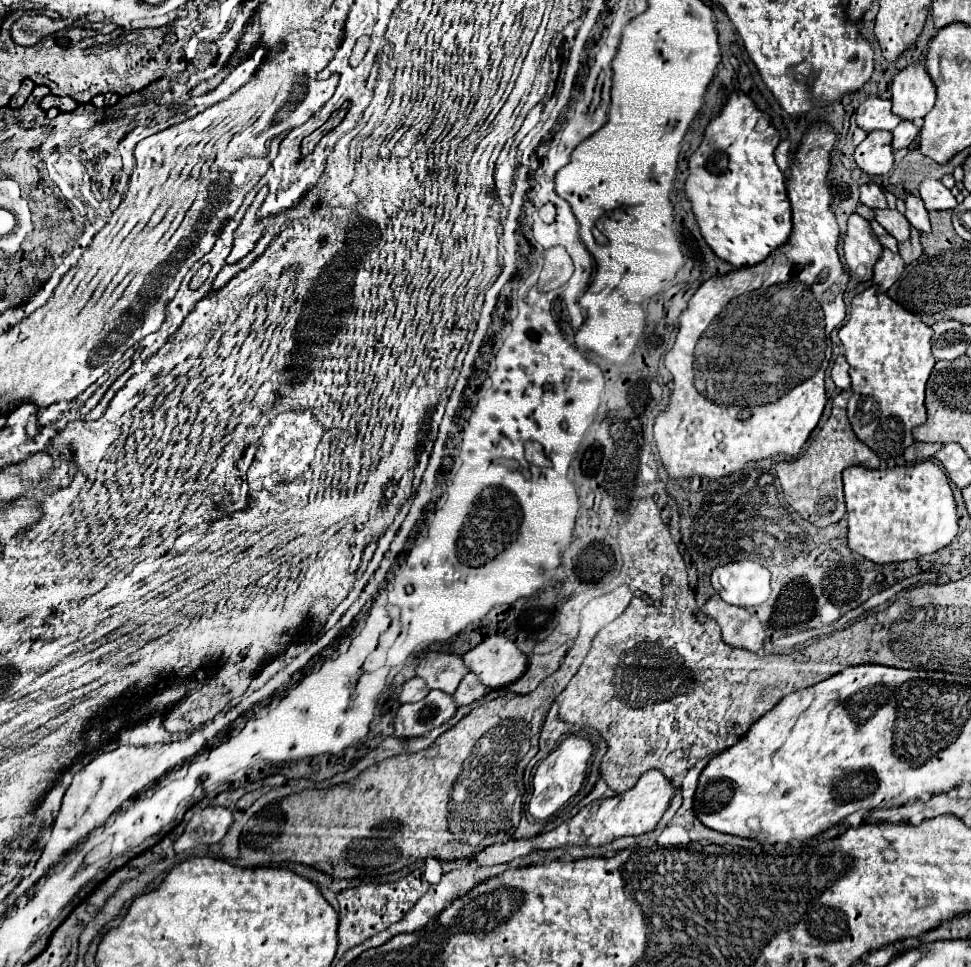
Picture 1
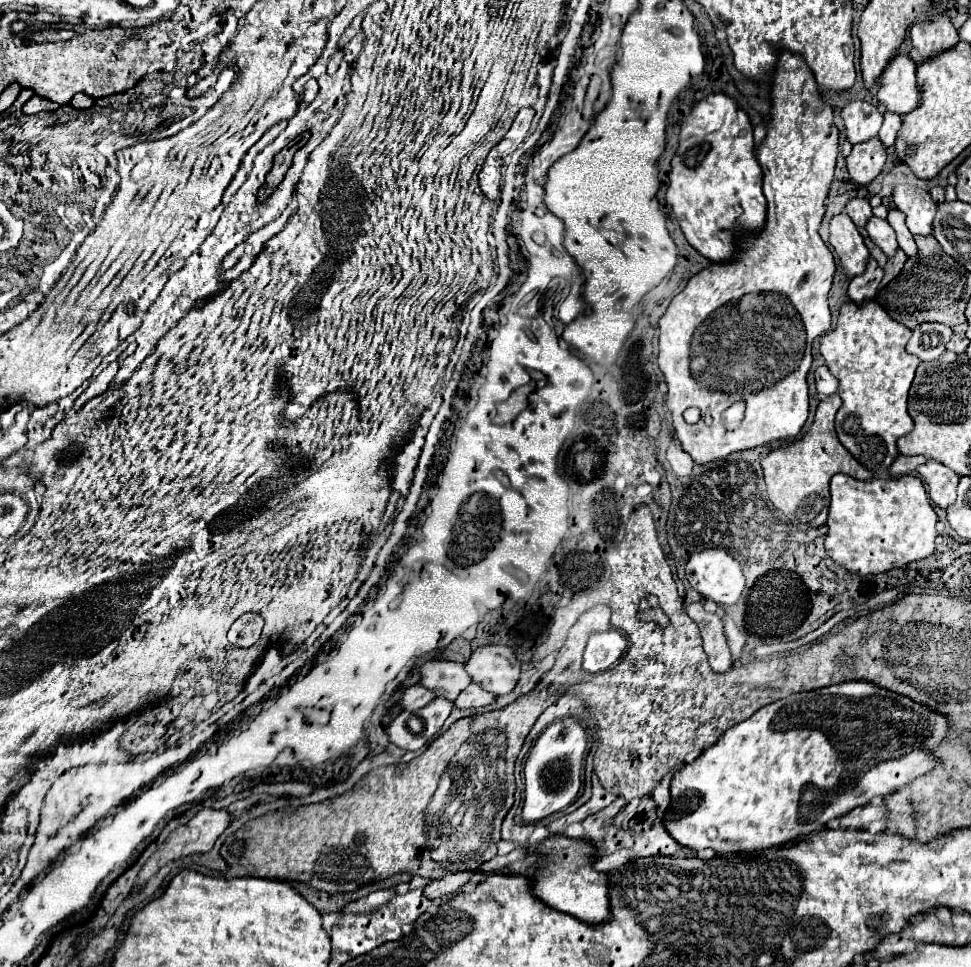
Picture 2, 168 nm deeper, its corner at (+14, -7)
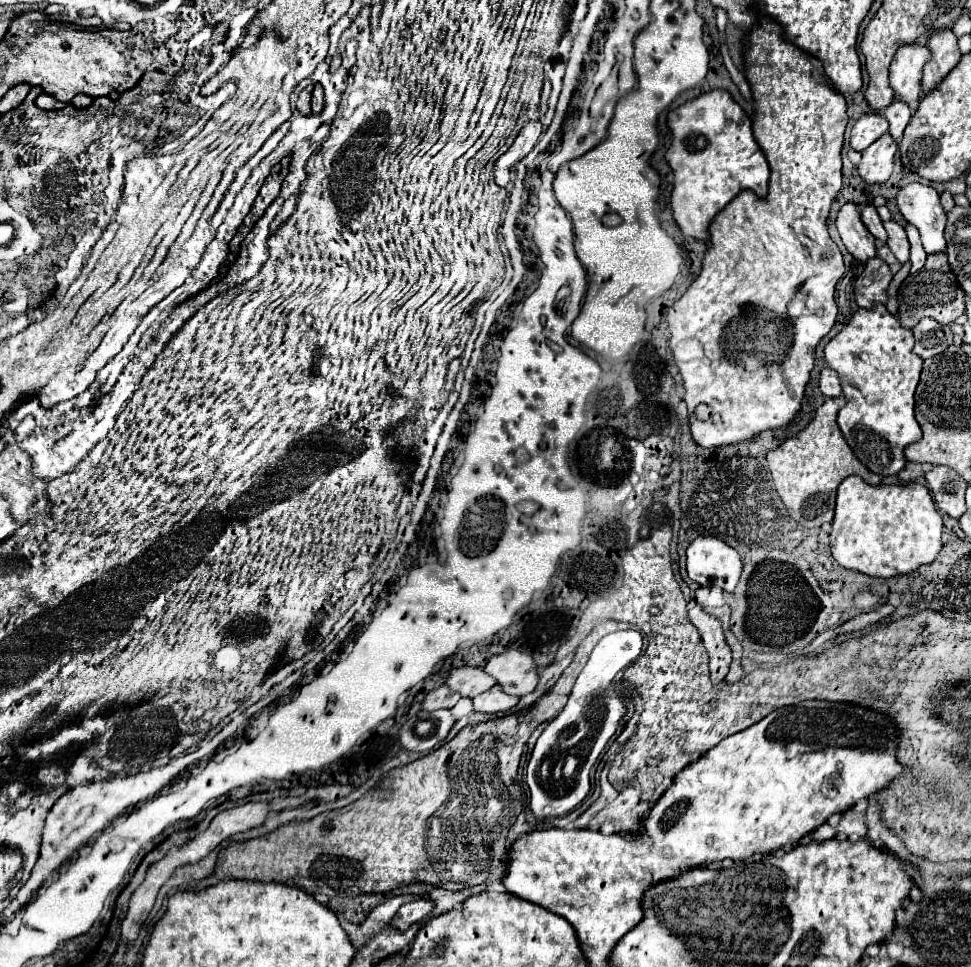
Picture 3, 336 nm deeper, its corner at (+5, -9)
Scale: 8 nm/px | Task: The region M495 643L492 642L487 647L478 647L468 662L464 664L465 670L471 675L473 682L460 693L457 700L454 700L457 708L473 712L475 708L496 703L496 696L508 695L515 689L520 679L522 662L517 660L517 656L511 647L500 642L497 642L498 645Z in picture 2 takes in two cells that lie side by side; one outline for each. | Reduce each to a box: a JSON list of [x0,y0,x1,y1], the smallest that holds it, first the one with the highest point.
[[464,643,522,696],[454,682,496,712]]

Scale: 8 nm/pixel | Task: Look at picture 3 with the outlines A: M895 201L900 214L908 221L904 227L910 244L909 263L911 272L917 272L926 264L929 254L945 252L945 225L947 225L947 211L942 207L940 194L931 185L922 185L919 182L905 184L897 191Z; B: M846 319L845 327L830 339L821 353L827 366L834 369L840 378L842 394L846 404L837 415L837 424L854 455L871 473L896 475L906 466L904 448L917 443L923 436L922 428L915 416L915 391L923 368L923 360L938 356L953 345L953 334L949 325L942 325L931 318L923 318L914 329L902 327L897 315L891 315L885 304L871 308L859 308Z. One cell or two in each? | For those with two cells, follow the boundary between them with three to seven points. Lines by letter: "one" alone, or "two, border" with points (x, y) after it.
A: two, border (908, 224), (910, 223), (917, 230), (920, 242), (928, 254)
B: two, border (911, 330), (914, 337), (912, 351), (923, 359)

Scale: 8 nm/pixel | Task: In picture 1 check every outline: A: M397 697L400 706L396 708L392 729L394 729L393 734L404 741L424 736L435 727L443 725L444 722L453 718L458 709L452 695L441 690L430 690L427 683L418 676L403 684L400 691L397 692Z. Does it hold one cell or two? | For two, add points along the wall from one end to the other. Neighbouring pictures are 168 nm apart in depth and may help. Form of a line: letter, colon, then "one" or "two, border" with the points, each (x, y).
A: two, border (430, 690), (418, 701), (400, 703)

